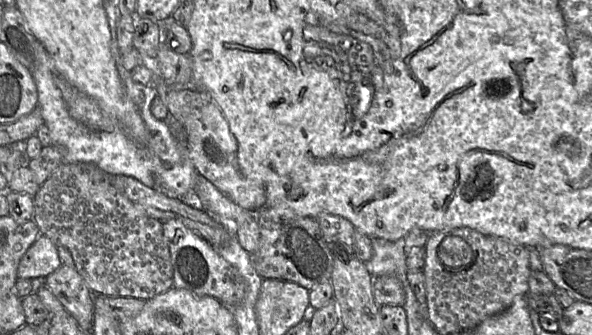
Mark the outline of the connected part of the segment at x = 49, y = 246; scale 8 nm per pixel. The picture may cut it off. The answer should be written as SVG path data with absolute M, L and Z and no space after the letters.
M40 235L26 251L17 269L18 278L34 279L47 277L61 266L55 243L45 235Z

